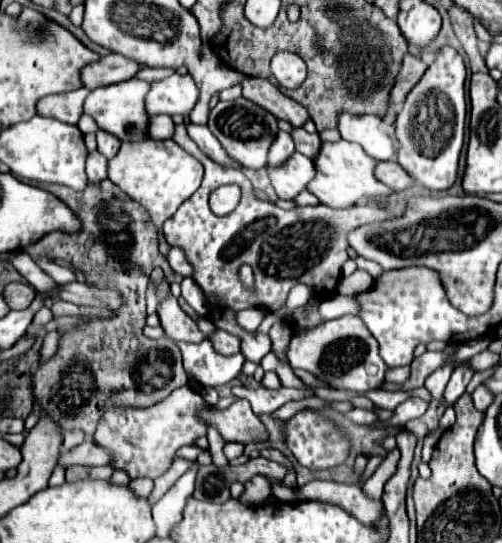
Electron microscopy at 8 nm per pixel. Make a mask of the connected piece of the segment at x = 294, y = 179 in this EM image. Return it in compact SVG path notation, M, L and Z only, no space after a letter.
M295 152L281 166L267 164L267 174L269 174L269 180L271 180L275 194L281 200L291 200L301 190L305 190L309 180L313 180L315 168L313 168L311 158L305 158L303 154Z

